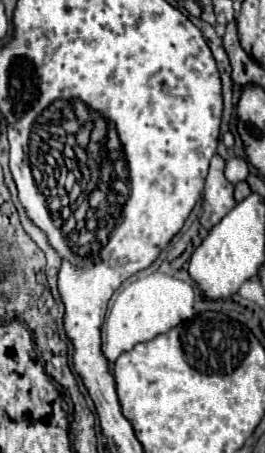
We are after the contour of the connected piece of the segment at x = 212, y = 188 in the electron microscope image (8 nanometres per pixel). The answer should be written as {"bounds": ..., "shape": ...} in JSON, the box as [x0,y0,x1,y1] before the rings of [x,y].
{"bounds":[200,154,236,230],"shape":[[[216,154],[210,162],[210,172],[204,188],[204,204],[200,214],[200,222],[206,230],[212,230],[236,206],[232,190],[234,186],[224,178],[224,160]]]}

